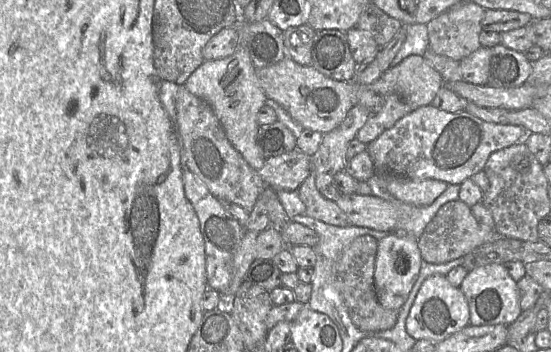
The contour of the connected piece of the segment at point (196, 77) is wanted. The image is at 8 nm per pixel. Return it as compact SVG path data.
M240 43L235 52L225 58L204 61L190 75L185 87L193 95L206 101L219 119L227 139L256 171L265 163L257 143L257 114L267 99L256 74L248 49Z

